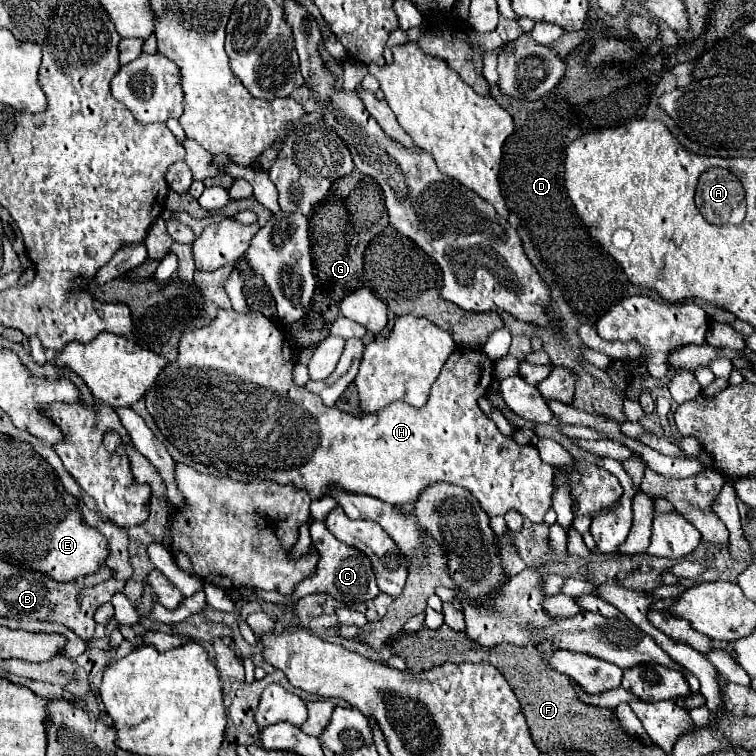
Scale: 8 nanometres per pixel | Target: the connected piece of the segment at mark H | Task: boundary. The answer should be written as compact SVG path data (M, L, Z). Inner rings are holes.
M219 310L217 320L213 320L209 326L205 328L197 328L191 332L185 332L181 342L179 342L179 358L171 364L167 364L167 368L159 374L155 386L147 392L145 402L147 402L147 410L153 416L157 428L163 432L163 436L175 446L179 448L183 454L191 456L195 462L201 464L213 464L217 470L225 470L225 464L229 464L229 468L235 468L239 472L247 472L247 474L255 474L255 476L267 476L275 482L281 484L289 484L293 482L297 488L303 490L311 490L315 496L321 496L321 486L339 486L347 492L357 492L357 494L369 494L373 498L379 498L391 506L403 506L409 502L415 502L417 496L435 482L449 482L449 484L457 484L461 488L467 488L481 504L481 508L489 514L489 516L497 516L497 514L505 514L507 510L515 508L519 510L525 518L529 518L531 522L541 522L545 512L551 508L551 494L553 494L553 474L555 468L547 466L541 458L539 458L539 450L535 446L521 446L517 444L511 436L505 436L499 432L499 428L489 420L489 416L485 416L481 412L481 408L477 406L477 400L487 392L491 380L493 380L493 372L495 372L495 362L483 352L483 350L455 350L449 360L445 362L439 378L435 380L435 384L431 386L431 394L429 400L423 408L413 408L411 404L405 402L393 402L387 408L375 412L375 414L365 414L365 416L351 416L345 414L337 408L325 408L321 398L307 392L301 386L293 384L293 366L295 366L297 358L295 352L289 346L289 340L283 336L281 332L281 324L273 322L269 318L265 318L259 312L249 312L249 314L237 314L237 312L227 312L227 310Z

